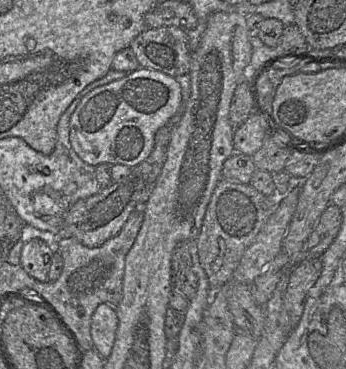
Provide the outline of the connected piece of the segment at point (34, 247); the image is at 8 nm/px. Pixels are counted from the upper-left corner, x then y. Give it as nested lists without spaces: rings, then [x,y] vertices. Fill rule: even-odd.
[[[26,237],[21,251],[21,266],[33,278],[48,282],[48,272],[52,262],[55,242],[47,242],[42,237]]]

